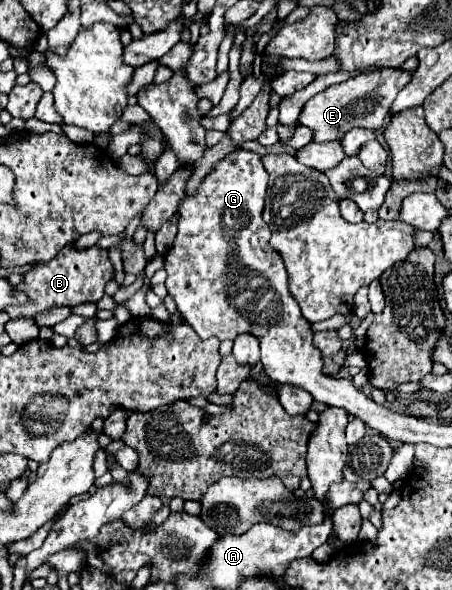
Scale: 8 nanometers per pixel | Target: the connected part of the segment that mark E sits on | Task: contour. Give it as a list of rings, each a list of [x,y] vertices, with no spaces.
[[[381,69],[375,73],[357,75],[339,85],[331,85],[303,105],[303,111],[299,115],[299,125],[305,125],[313,131],[315,143],[341,141],[343,135],[353,127],[365,127],[365,129],[377,131],[383,127],[385,117],[389,115],[397,93],[409,81],[411,81],[411,73],[405,73],[399,69]]]

